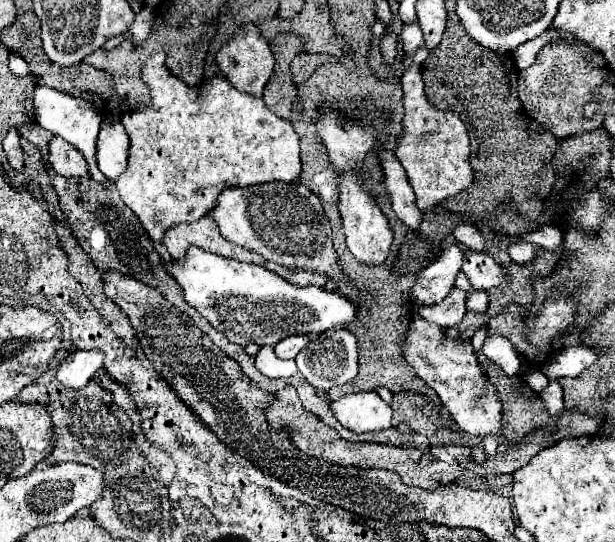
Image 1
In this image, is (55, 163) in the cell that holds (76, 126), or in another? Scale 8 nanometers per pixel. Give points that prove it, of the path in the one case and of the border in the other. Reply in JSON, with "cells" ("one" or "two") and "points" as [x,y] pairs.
{"cells":"two","points":[[53,135],[63,138],[66,142],[80,150],[86,157],[91,177]]}

